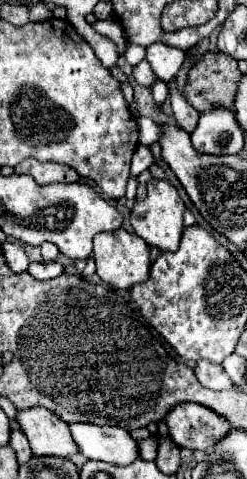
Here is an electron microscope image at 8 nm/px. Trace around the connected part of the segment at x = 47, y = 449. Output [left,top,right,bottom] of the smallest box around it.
[19,407,79,457]

